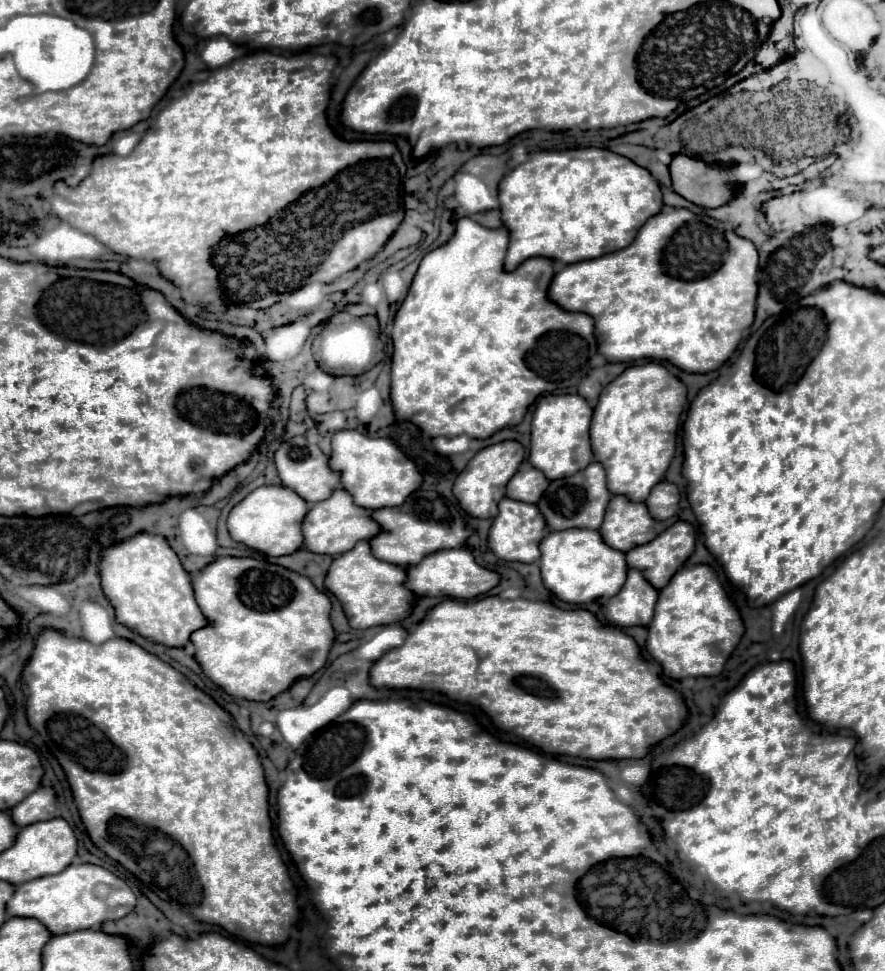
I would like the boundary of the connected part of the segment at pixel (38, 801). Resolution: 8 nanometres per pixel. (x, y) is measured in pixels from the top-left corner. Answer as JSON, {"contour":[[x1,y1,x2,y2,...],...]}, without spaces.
{"contour":[[38,788,30,796,26,796,20,804,10,810,12,822,22,828,26,824,34,824,38,820,56,818,56,800,52,788]]}

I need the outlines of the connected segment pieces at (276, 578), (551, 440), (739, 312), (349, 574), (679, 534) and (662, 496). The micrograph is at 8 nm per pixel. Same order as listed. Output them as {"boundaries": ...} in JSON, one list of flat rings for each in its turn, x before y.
{"boundaries":[[[224,556,210,562,200,572,192,574,196,602,208,620,208,626,196,630,190,642,196,648,196,662,202,672,218,684,226,694,242,700,272,700,302,676,318,672,328,658,334,640,330,624,330,598,318,592,306,576,300,576,282,566,256,558]],[[546,394,536,400,536,408,532,414,532,428,530,428,530,464,532,464,532,444,534,444,534,468,544,472,548,480,558,480,562,476,572,476,586,468,592,462,590,452,590,428,592,408,582,396,576,394]],[[672,210,672,212,660,212,652,218,646,220,646,224,638,230,634,242,628,248,622,248,618,252,600,256,598,260,586,260,586,262,576,262,570,266,564,266,558,270,548,286,548,300,558,304,566,312,582,312,594,318,594,338,598,344,598,352,608,360,608,362,630,362,630,360,640,360,640,358,650,358,650,360,666,360,672,366,692,372,692,374,704,374,710,370,720,368,736,350,738,342,742,340,742,334,752,326,754,322,754,304,756,304,756,294,758,294,758,284,756,284,756,274,758,274,758,250,756,246,734,234,734,230,728,224,716,224,710,228,706,222,702,222,696,214,690,210]],[[360,540,350,552,332,560,324,578,324,588,340,600,352,628,370,628,402,620,410,614,414,602,414,594,402,588,402,568,374,558,366,540]],[[676,522,670,528,666,528,664,532,660,532,652,542,626,552,626,564,628,564,628,568,640,570,644,574,644,578,658,590,670,582,670,576,674,576,674,572,686,562,686,558,692,554,692,550,694,550,694,528,688,522]],[[658,482,644,504,654,520,668,520,678,510,678,502,680,502,678,486,670,482]]]}

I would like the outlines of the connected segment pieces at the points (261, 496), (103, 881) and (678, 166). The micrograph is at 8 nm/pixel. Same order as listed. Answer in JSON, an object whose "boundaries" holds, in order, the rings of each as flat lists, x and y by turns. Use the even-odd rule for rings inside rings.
{"boundaries":[[[260,486,230,510,226,526,232,540,266,556,284,556,302,546,302,528,298,528,298,524,302,524,306,508,308,504,300,496,294,496,286,486]],[[70,864,60,874,42,876,26,884,18,884,12,898,6,902,8,916,36,918,50,934,68,934,86,928,100,928,106,920,118,920,130,914,136,906,136,896,130,886,112,872,94,864],[98,884,98,894,94,892]],[[684,154,674,156,668,168,672,178,672,190,702,208,718,208,726,204,726,200,730,200,740,188,736,182,726,180,730,168,706,164]]]}

